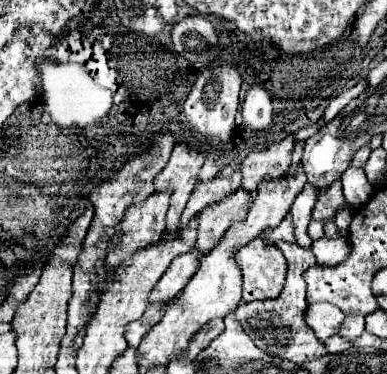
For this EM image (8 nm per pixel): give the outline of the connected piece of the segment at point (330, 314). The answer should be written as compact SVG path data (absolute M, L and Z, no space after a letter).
M313 303L307 307L305 321L319 339L326 341L340 331L344 317L346 315L342 315L342 311L330 303Z

